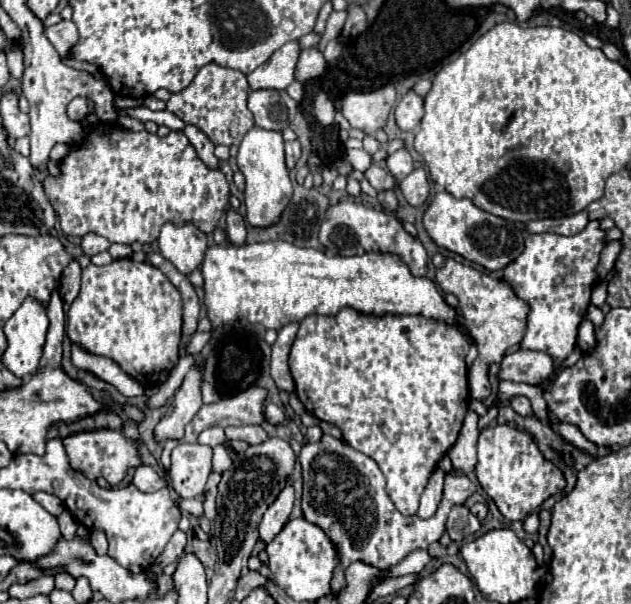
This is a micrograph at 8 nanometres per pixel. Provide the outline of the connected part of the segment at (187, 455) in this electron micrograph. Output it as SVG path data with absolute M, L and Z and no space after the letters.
M179 443L171 453L169 475L179 497L193 499L203 493L211 473L213 449L201 443Z

